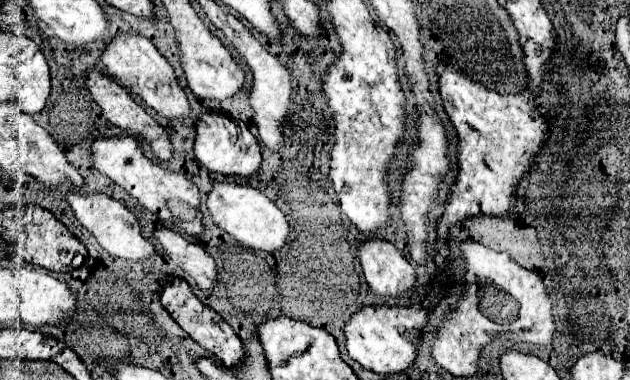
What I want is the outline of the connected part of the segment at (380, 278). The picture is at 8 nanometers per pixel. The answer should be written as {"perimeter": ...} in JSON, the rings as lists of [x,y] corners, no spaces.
{"perimeter":[[[378,238],[360,240],[358,260],[362,264],[366,282],[382,298],[396,298],[398,292],[408,292],[416,280],[410,262],[390,242]]]}

